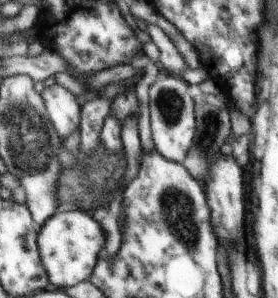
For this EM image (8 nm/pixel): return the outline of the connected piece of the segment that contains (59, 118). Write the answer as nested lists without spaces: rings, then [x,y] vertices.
[[[59,84],[46,87],[42,94],[51,121],[50,125],[55,127],[61,138],[65,139],[70,133],[80,129],[83,103],[79,97]]]

